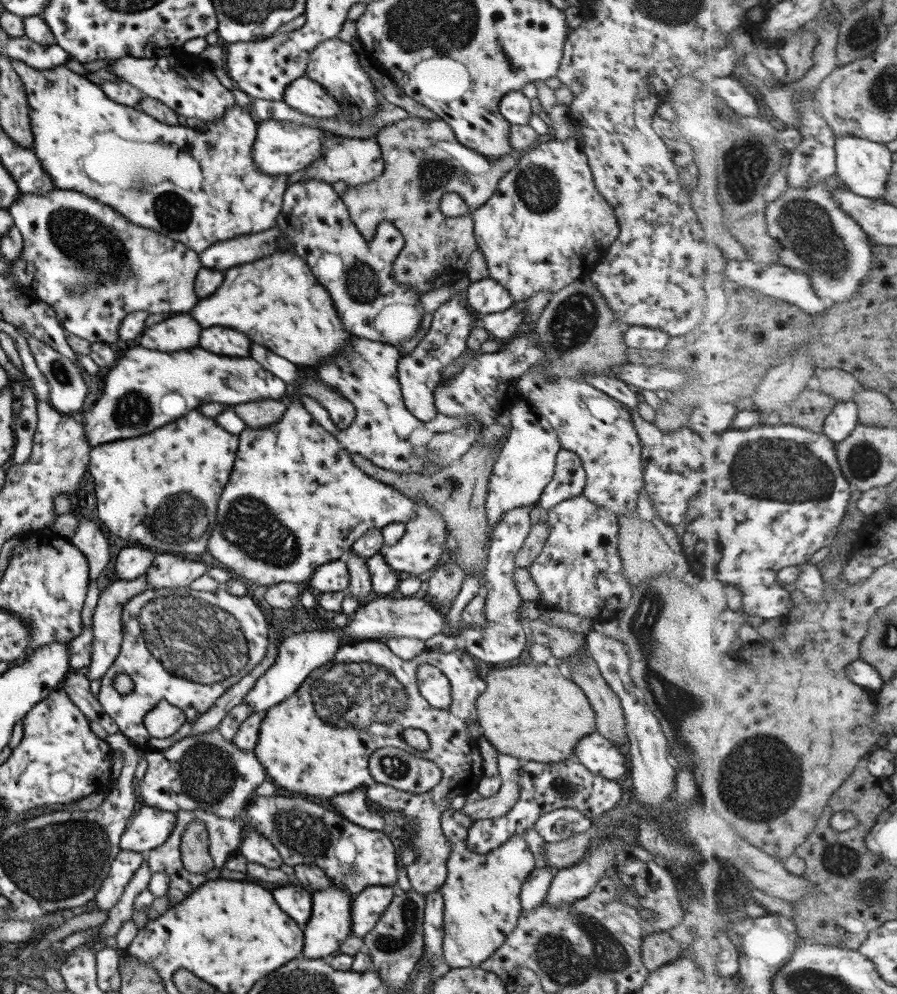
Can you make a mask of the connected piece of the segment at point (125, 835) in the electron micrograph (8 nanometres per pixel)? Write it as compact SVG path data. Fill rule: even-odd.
M144 805L121 833L118 848L121 851L147 853L163 844L174 826L175 813Z

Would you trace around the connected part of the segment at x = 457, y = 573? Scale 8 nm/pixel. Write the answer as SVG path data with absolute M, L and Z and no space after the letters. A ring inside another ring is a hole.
M453 562L440 563L429 577L424 598L431 602L437 610L446 613L447 608L457 596L465 573Z

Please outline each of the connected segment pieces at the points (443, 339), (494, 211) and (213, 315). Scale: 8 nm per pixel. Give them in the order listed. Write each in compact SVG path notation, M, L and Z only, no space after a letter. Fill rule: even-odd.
M453 294L432 312L431 323L424 326L422 339L414 349L397 361L396 378L403 404L417 420L427 423L428 420L436 418L438 411L433 404L433 389L442 381L438 372L466 350L465 342L469 332L479 325L473 317L466 308L464 294Z
M531 116L528 125L537 132L538 140L517 155L515 166L501 176L493 194L470 212L472 232L487 266L487 278L508 290L513 305L522 305L538 293L553 294L571 282L589 277L619 230L612 208L595 188L580 142L574 138L555 141L550 135L546 137L545 123L537 116Z
M292 250L273 252L264 258L229 268L223 273L219 287L209 297L199 299L188 312L197 324L201 324L201 328L225 326L239 330L247 334L251 342L261 344L301 369L317 368L322 360L325 363L327 359L337 355L339 349L347 347L353 337L351 332L341 326L341 320L337 317L325 288L313 277L307 264Z

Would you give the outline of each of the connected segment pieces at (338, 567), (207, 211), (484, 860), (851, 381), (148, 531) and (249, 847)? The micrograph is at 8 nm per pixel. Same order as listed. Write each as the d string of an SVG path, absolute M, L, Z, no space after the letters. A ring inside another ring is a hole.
M337 559L317 567L309 578L309 586L320 593L344 591L349 584L349 574L343 560Z
M11 59L10 64L13 70L19 76L21 84L23 84L23 92L25 94L27 106L29 110L29 126L31 126L31 136L33 136L32 151L41 168L47 172L47 176L51 176L55 187L70 191L83 193L93 199L97 199L99 203L111 207L117 214L123 216L131 224L138 227L149 229L149 231L157 232L162 236L169 237L174 242L183 244L186 248L193 250L195 253L202 252L205 248L211 246L215 242L230 240L230 238L243 236L247 234L255 234L267 230L275 225L277 213L281 210L283 193L287 188L287 175L269 176L265 172L259 172L253 166L253 141L257 135L257 124L253 122L248 114L247 107L241 108L234 104L223 114L223 118L213 120L213 122L205 122L207 130L199 132L191 127L183 125L166 125L161 121L155 120L152 116L145 114L139 108L126 107L107 99L107 95L103 91L91 83L84 75L79 75L71 71L64 64L51 67L50 69L37 69L25 65L23 61Z
M451 807L441 813L439 824L451 846L446 880L437 888L443 899L443 960L450 969L479 967L480 962L489 958L515 928L521 910L521 884L535 868L534 859L522 836L509 836L503 844L486 854L468 852L464 844L473 820Z
M836 368L817 369L820 390L837 398L839 402L855 402L855 394L862 386L854 374Z
M198 408L147 434L91 447L86 476L94 484L99 522L119 538L139 542L139 546L149 546L161 553L205 552L215 524L217 500L229 480L237 447L238 435L221 428L213 417L206 417Z
M253 828L245 830L238 851L246 862L253 862L265 868L279 869L283 864L271 842Z

